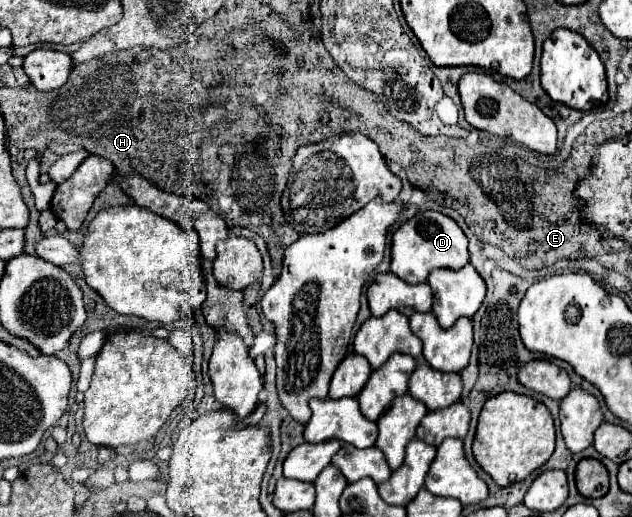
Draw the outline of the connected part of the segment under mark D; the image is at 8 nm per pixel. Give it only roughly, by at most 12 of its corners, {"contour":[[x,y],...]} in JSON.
{"contour":[[419,211],[393,231],[391,271],[423,283],[469,263],[451,217]]}

